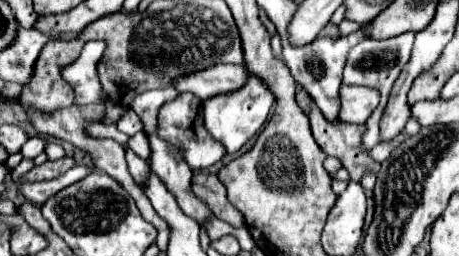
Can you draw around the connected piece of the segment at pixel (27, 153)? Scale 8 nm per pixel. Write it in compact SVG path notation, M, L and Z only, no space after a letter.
M36 135L36 137L30 137L24 145L22 145L22 149L20 149L20 153L24 155L24 159L34 159L36 155L40 155L42 151L44 151L44 139L40 137L40 135Z

